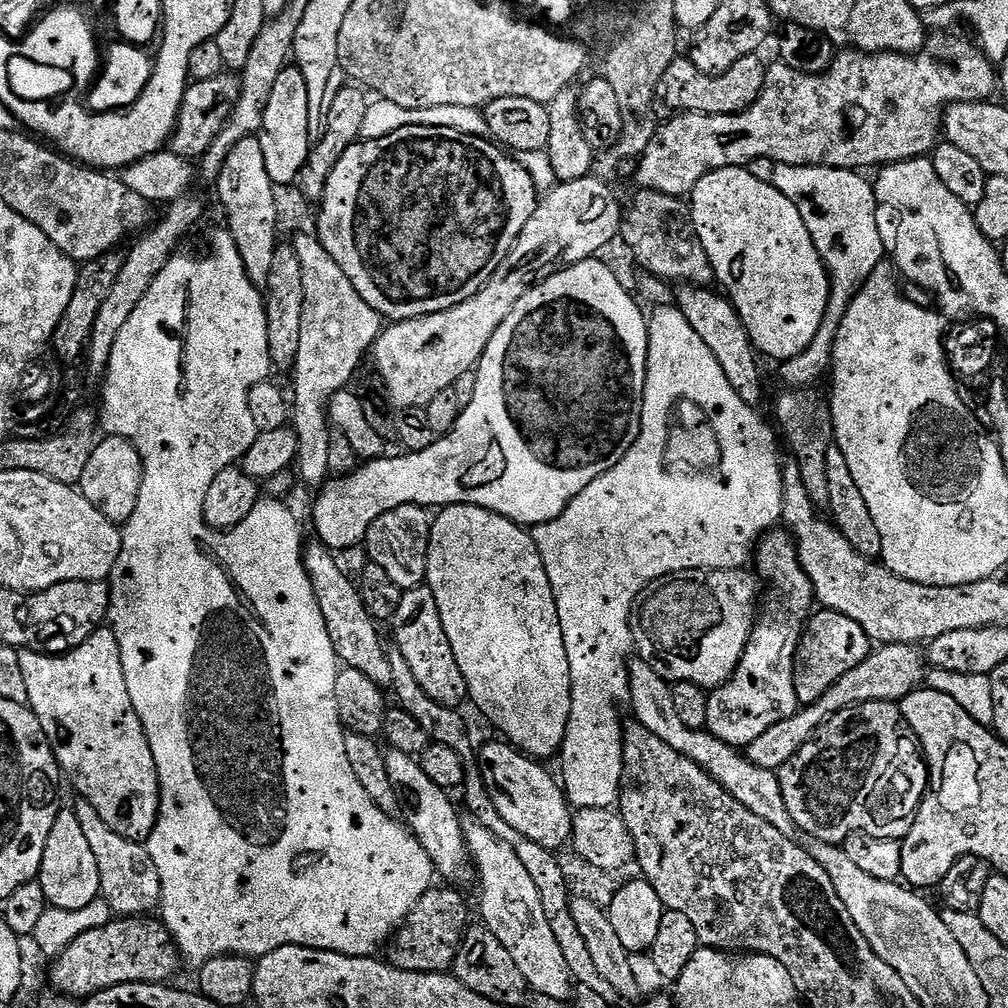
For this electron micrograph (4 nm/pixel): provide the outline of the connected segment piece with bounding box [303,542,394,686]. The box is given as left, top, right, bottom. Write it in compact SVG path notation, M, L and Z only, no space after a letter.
M319 542L309 543L304 551L304 565L308 577L312 580L314 594L318 598L318 606L322 606L322 618L326 618L326 628L330 630L330 640L334 642L334 650L340 658L341 665L362 670L370 682L381 686L391 685L394 670L390 670L388 648L380 637L377 621L366 610L364 600L360 597L357 581L352 580L340 569L335 560L333 549Z

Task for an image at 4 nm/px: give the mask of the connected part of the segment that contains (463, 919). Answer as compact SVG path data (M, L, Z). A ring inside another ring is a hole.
M444 887L448 888L421 891L408 919L396 929L386 948L387 959L396 968L411 972L448 972L455 965L464 933L470 927L468 904L455 892L455 887Z

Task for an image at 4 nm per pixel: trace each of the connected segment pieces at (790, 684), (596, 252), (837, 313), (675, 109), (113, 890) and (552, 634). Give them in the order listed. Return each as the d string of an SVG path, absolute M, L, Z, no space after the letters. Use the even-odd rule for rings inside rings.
M773 530L767 533L756 546L755 564L757 568L755 571L758 573L759 579L761 581L769 580L772 583L772 588L776 591L777 596L776 605L772 608L772 616L761 615L758 622L752 625L752 633L740 659L740 664L736 667L736 673L708 697L707 731L724 744L729 744L730 747L737 750L747 749L748 744L754 742L754 738L766 734L766 730L770 730L770 726L778 726L778 722L790 718L801 707L798 702L798 694L794 694L794 662L796 661L796 647L800 645L800 636L804 633L805 623L814 608L812 583L798 558L796 542L793 540L791 532Z
M589 174L577 180L565 180L557 183L556 187L543 193L542 199L537 203L534 214L530 214L530 222L522 230L522 234L516 240L516 244L506 254L502 266L494 270L494 274L474 294L474 298L466 298L458 306L450 310L435 312L429 316L415 316L412 320L392 322L381 331L379 338L370 349L370 360L376 363L376 372L384 383L383 391L387 399L397 409L412 407L427 408L446 386L454 386L454 382L463 381L468 372L471 373L477 367L498 326L506 322L510 310L525 296L533 286L541 280L548 279L558 266L577 264L583 260L591 260L601 255L600 251L619 237L622 221L622 204L612 197L613 185L596 174Z
M777 164L774 170L774 178L771 184L778 189L782 194L786 194L786 198L790 198L790 202L794 202L794 206L798 206L798 214L802 214L802 222L806 222L806 228L818 250L818 254L822 258L822 262L827 266L832 281L832 296L828 300L828 309L822 318L822 326L818 326L818 334L814 334L814 342L810 342L810 346L802 354L798 354L793 360L783 361L784 376L788 382L799 382L804 386L812 386L817 383L816 379L820 375L827 373L832 366L832 344L836 340L838 334L838 326L842 326L842 318L846 318L846 310L850 306L850 302L858 294L858 290L866 282L866 278L870 278L870 274L874 274L874 270L878 265L885 263L886 260L886 245L882 242L882 234L878 230L878 218L876 217L876 189L871 179L867 180L867 175L861 174L859 171L850 168L827 168L826 166L790 166L789 164Z
M759 55L738 58L730 70L717 76L698 70L690 58L677 58L670 62L661 81L658 82L655 107L661 113L683 114L701 112L707 116L733 116L745 112L762 94L768 68Z
M80 798L77 801L74 811L78 814L78 822L82 822L82 830L90 842L90 850L94 850L94 858L98 861L102 899L120 918L140 918L145 914L155 913L162 898L162 882L158 876L158 866L152 861L147 847L110 830L110 826L106 826L106 822L98 818L98 810L94 810L88 800Z
M453 504L445 507L441 516L432 521L432 541L428 547L428 579L426 586L434 594L438 602L438 614L442 614L442 626L446 626L446 638L450 638L450 646L454 650L454 658L458 658L458 670L462 670L462 678L466 678L468 700L476 703L476 708L497 728L499 735L513 748L520 749L525 756L537 761L547 761L547 756L555 757L566 738L566 726L570 722L570 662L566 658L566 642L562 638L562 622L558 622L558 606L554 598L554 590L550 586L550 578L546 578L546 566L542 566L542 554L538 554L538 546L532 541L531 531L525 530L513 520L499 516L485 508L473 504Z

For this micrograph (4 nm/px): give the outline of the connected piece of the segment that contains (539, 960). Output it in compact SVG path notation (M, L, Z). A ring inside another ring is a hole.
M465 819L463 825L468 855L474 861L478 880L480 876L483 927L492 932L502 946L506 946L510 958L514 958L518 970L522 970L522 978L526 978L533 993L541 992L550 998L568 1000L574 992L574 981L568 972L566 958L562 958L562 949L554 938L554 930L550 930L550 922L546 922L546 910L542 910L538 886L534 886L526 866L522 866L518 854L514 854L512 847L502 842L502 838L483 828L474 819Z

